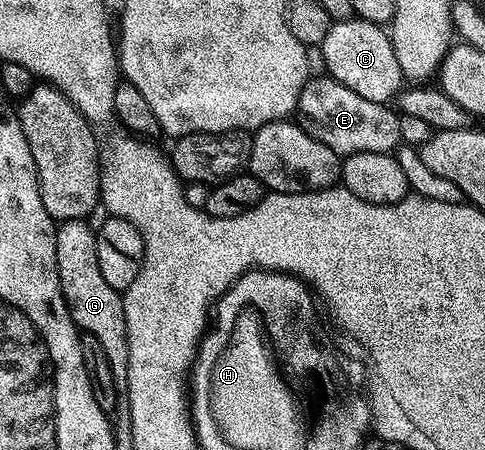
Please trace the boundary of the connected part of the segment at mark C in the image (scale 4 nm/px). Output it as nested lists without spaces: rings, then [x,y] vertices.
[[[356,16],[346,22],[333,22],[321,42],[319,53],[329,69],[326,70],[328,77],[351,88],[351,92],[359,92],[363,100],[389,104],[403,89],[403,75],[399,60],[395,60],[392,37],[381,30],[384,29],[378,23],[368,22]]]

